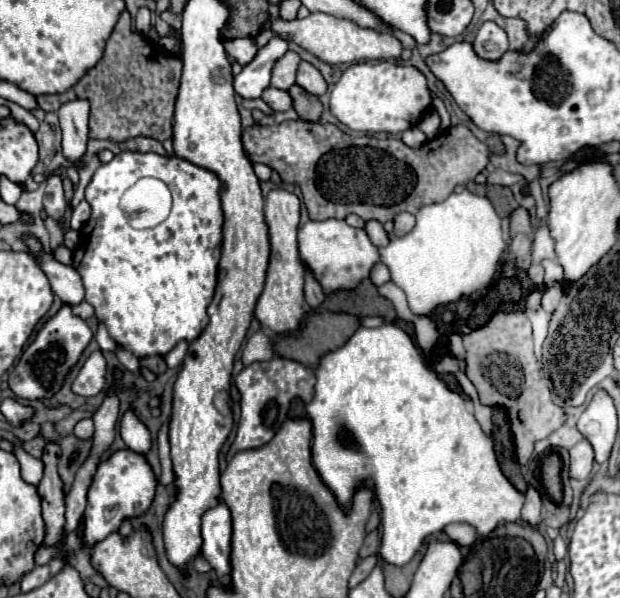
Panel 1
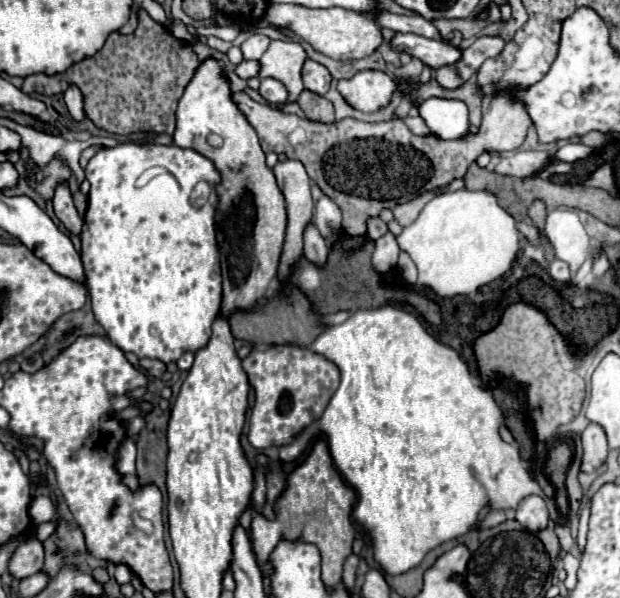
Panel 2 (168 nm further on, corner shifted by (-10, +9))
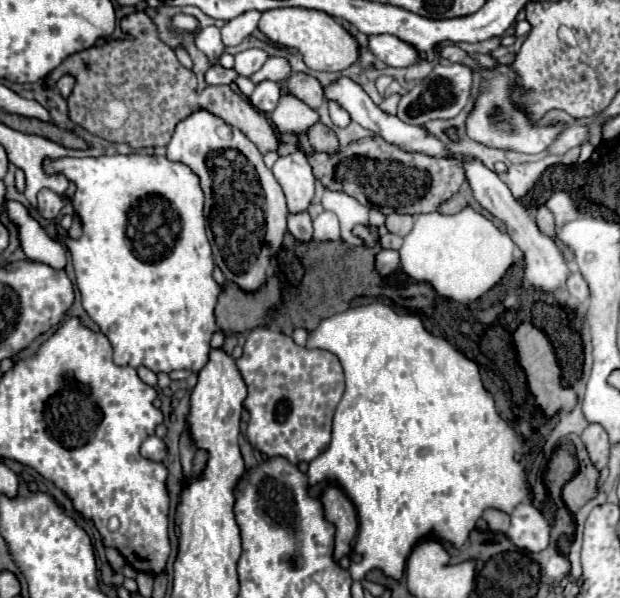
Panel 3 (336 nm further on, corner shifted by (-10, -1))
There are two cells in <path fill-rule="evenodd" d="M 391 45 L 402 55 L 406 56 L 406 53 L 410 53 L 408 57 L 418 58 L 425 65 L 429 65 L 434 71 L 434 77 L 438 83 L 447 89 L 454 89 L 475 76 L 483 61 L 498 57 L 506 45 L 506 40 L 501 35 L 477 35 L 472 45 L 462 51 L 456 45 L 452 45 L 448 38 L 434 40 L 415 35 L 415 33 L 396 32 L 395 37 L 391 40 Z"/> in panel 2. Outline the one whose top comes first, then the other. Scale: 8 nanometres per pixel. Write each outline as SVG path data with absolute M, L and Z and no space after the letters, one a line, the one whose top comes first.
M397 33L391 40L391 45L402 55L418 58L435 71L442 66L451 66L462 58L462 49L452 45L448 38L438 40L415 35L415 33Z
M477 35L472 45L463 49L458 63L435 70L434 77L442 86L454 89L475 76L483 61L498 57L505 45L506 40L501 35Z

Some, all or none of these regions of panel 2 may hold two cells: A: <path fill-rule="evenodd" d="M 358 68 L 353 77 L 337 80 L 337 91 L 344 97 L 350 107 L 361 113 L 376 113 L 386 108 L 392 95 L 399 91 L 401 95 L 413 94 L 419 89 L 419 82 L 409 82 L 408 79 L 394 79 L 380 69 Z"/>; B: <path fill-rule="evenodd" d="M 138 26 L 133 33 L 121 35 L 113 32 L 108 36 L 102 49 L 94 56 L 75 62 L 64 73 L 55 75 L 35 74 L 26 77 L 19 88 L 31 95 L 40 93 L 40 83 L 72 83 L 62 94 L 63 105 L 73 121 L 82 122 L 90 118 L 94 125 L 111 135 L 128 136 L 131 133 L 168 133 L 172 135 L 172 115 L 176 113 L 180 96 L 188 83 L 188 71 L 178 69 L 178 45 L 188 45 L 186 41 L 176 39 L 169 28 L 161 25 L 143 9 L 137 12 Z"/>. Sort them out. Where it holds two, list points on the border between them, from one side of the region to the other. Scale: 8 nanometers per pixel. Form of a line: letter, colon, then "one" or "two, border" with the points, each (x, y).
A: one
B: two, border (72, 85), (74, 84), (81, 92), (82, 104), (87, 117)

